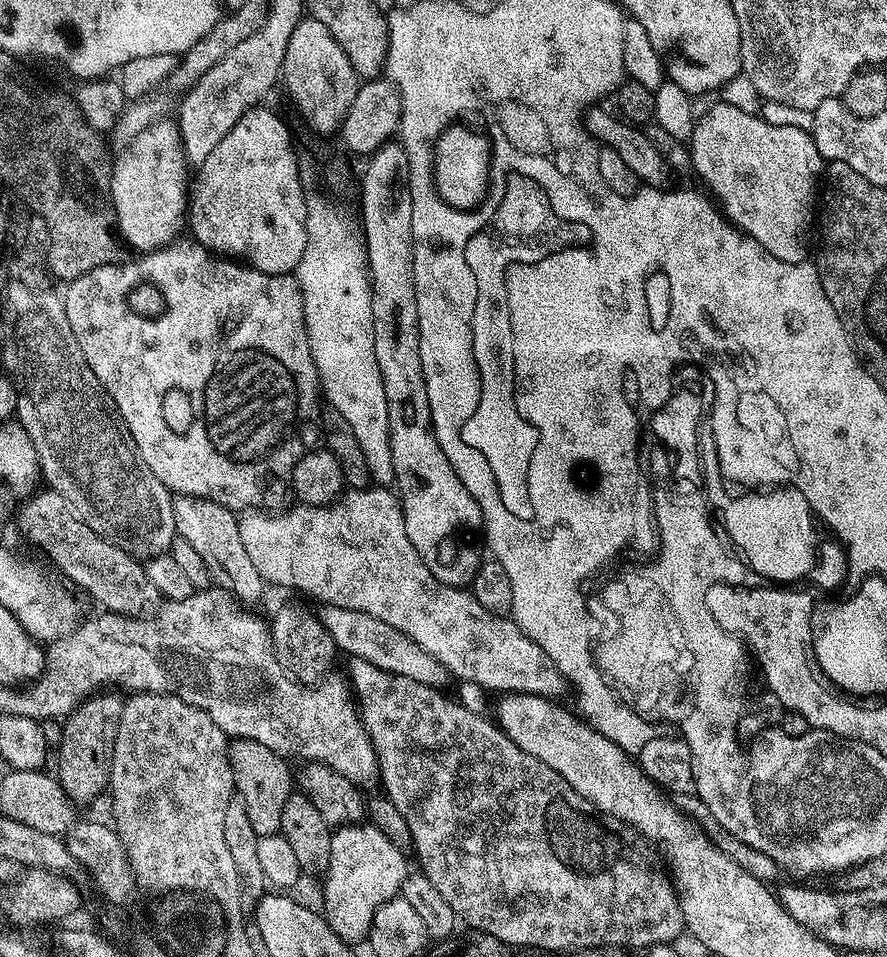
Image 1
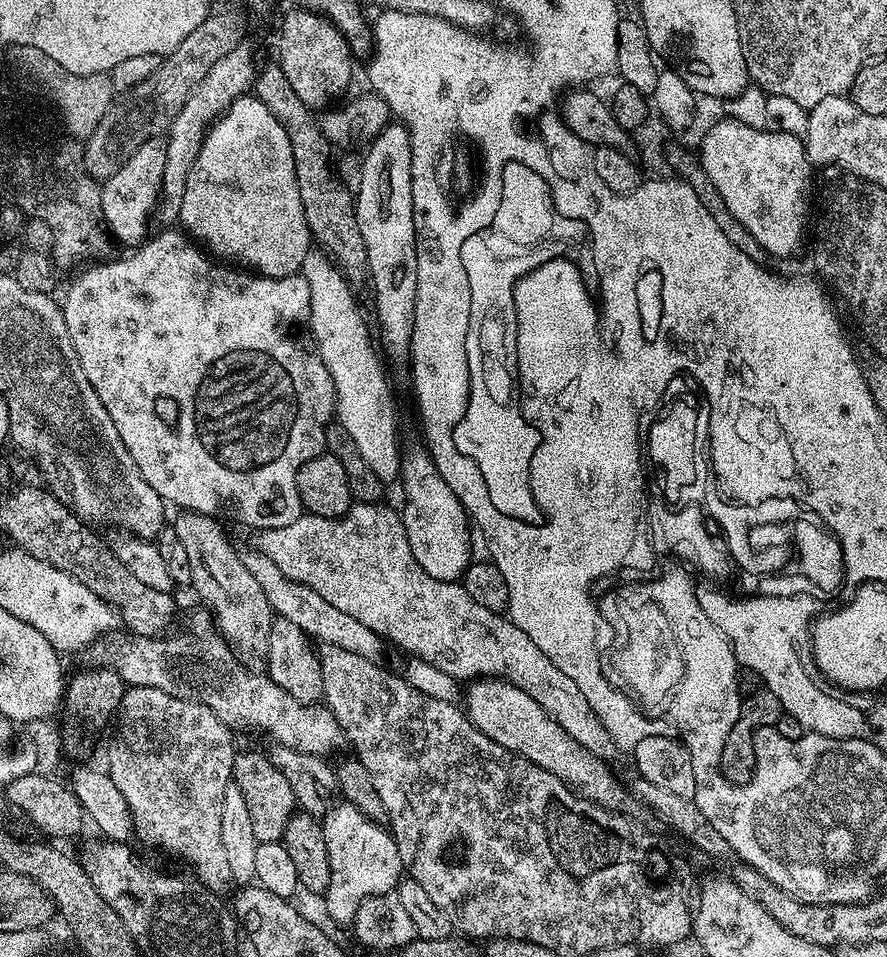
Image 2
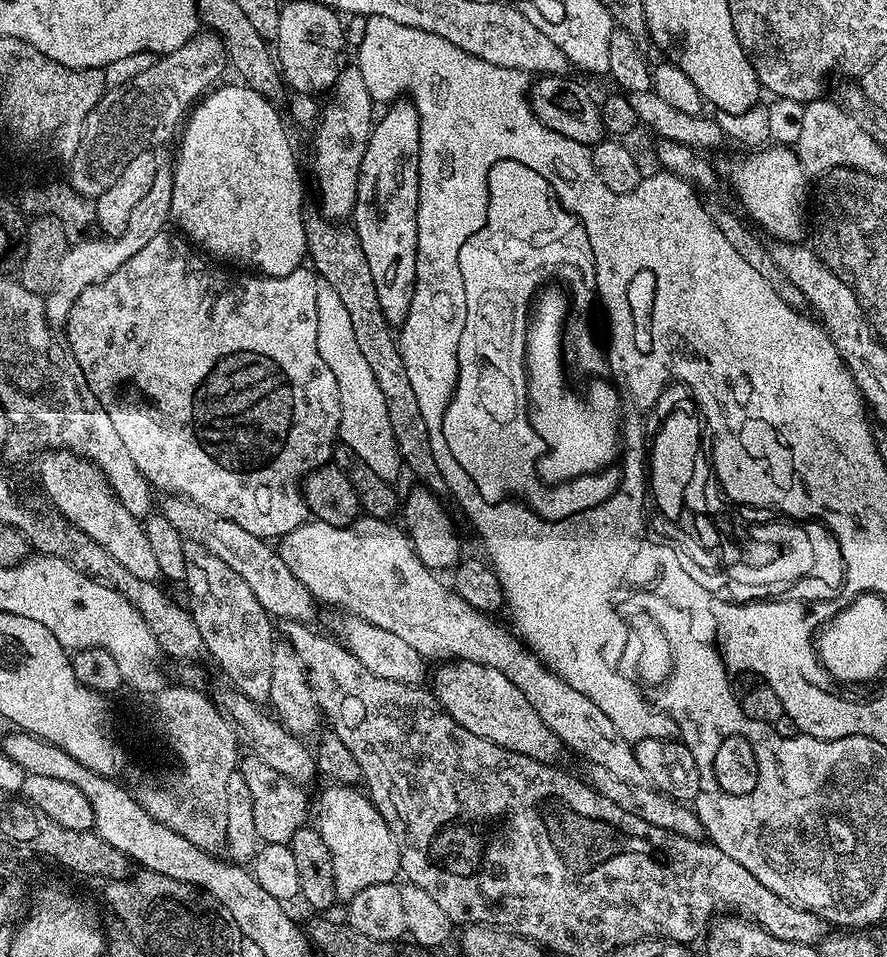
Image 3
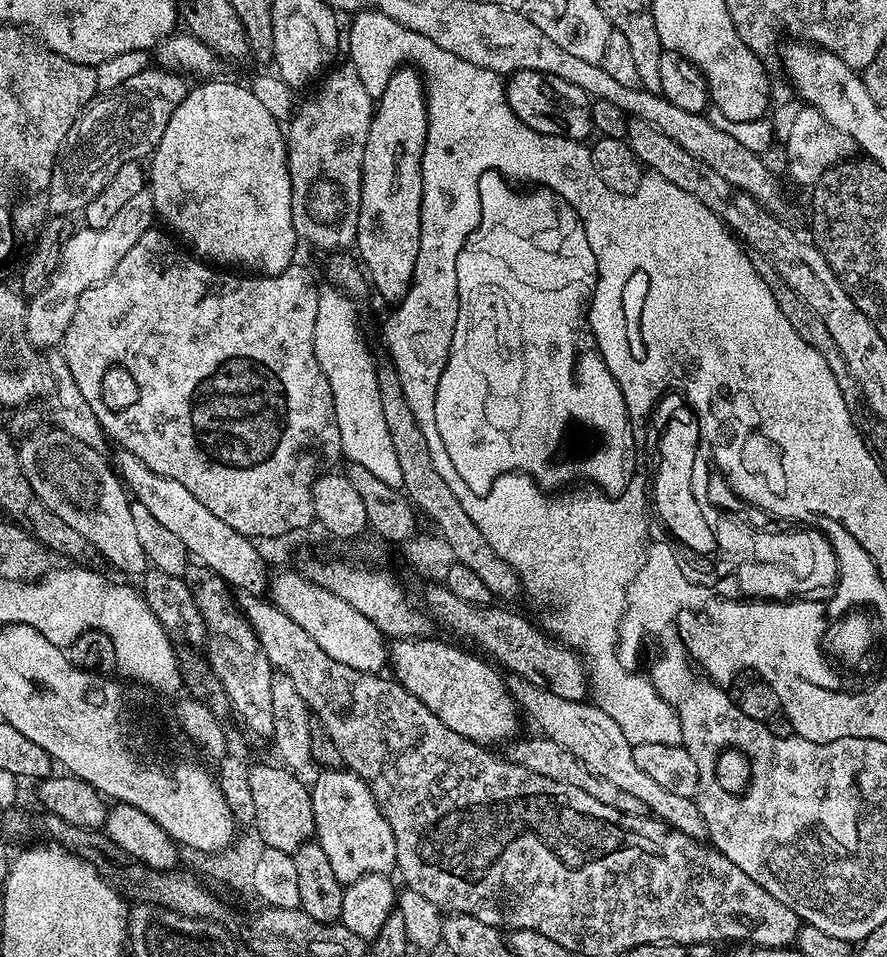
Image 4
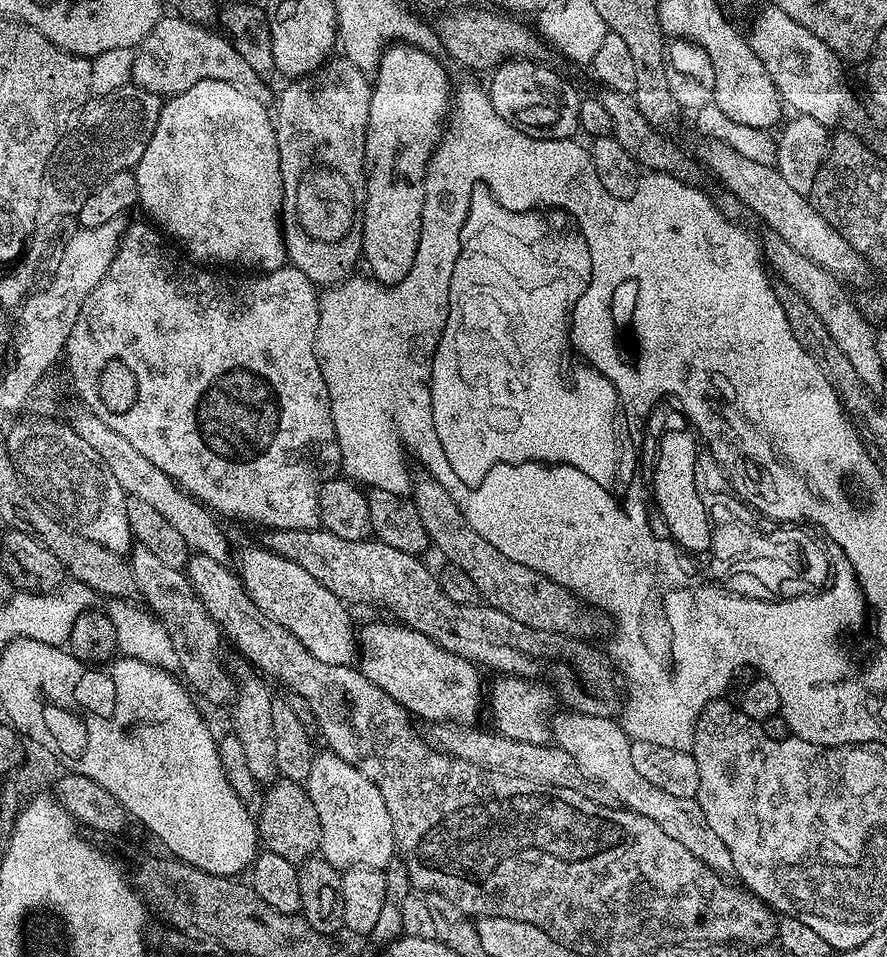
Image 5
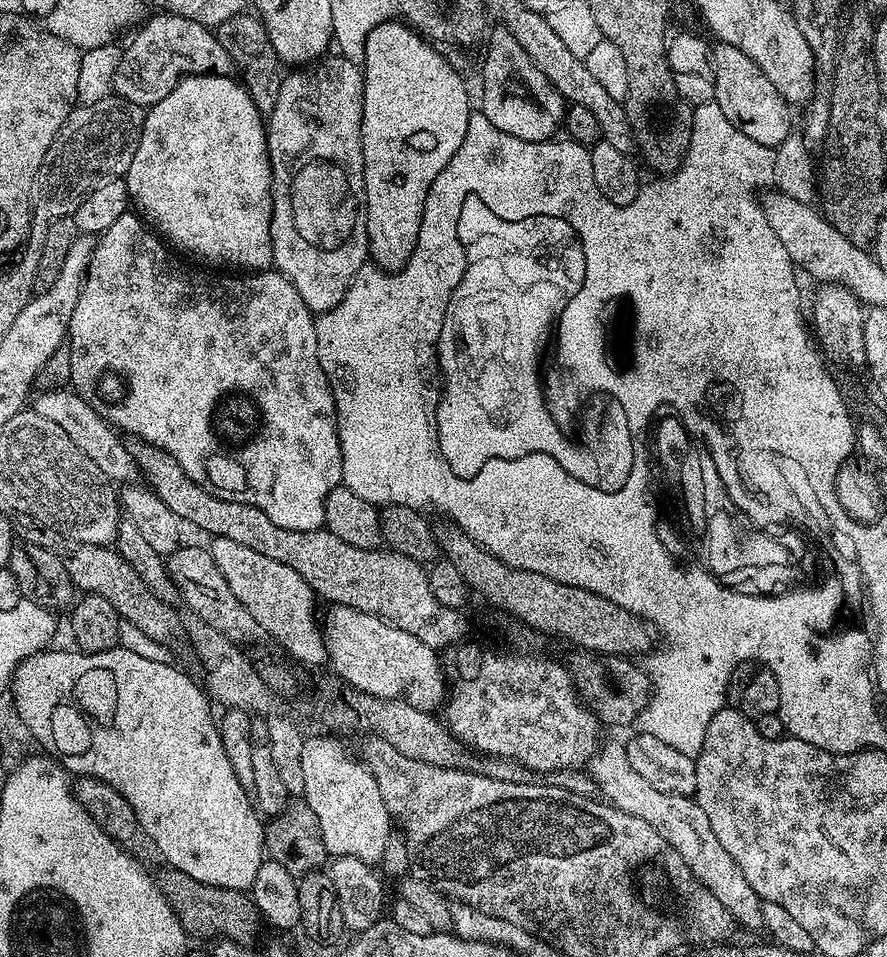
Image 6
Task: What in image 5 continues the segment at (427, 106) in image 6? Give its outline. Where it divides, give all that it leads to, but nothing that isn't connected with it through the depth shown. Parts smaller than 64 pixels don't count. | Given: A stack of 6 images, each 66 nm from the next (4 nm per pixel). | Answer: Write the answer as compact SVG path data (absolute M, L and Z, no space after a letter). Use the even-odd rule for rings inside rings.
M396 42L385 47L374 73L364 151L367 168L362 260L368 263L371 279L380 284L400 284L410 274L410 266L414 266L426 170L446 131L446 117L454 96L447 72L432 54L413 44Z

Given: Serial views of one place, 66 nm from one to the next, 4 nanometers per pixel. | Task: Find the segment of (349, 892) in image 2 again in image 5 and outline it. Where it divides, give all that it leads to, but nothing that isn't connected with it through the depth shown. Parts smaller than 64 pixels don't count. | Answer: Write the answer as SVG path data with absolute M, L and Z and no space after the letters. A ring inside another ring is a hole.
M331 750L317 751L310 762L306 787L320 823L319 855L335 868L347 870L357 866L383 869L397 855L390 810L382 802L380 788L350 762L338 758Z

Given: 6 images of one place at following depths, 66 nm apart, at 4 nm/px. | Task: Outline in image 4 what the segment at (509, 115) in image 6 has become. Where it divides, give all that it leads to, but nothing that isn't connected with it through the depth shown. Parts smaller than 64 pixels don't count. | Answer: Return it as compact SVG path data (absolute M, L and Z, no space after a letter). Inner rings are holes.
M534 70L513 72L506 80L506 95L513 114L523 124L530 126L530 130L538 130L538 134L565 136L568 140L579 140L581 142L587 141L588 135L593 135L592 100L578 86L565 82L562 78L554 78L554 74L535 72Z

